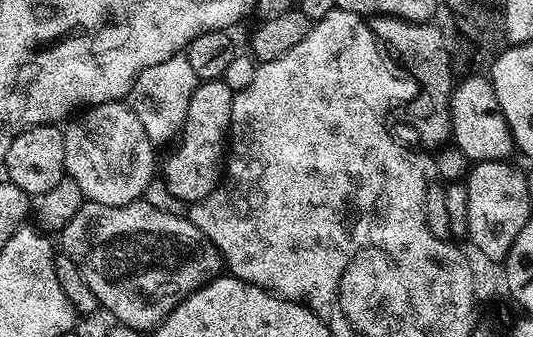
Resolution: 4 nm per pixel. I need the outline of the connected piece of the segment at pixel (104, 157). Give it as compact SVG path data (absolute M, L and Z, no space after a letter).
M127 103L91 105L75 118L69 119L63 133L66 146L64 171L74 178L74 182L78 182L85 201L102 206L126 206L130 202L141 199L145 195L144 191L147 190L148 183L152 180L152 175L155 172L157 175L158 156L156 160L156 152L152 149L155 148L154 141L146 134L146 130L142 130L142 122L138 122L138 114Z

